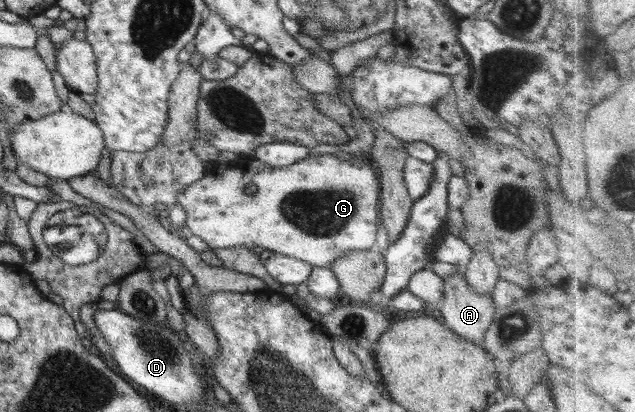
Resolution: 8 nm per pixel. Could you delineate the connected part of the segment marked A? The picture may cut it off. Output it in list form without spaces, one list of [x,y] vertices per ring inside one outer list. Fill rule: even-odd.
[[[464,272],[446,277],[444,286],[440,311],[445,326],[468,342],[482,342],[496,313],[492,293],[478,295],[466,283]]]

